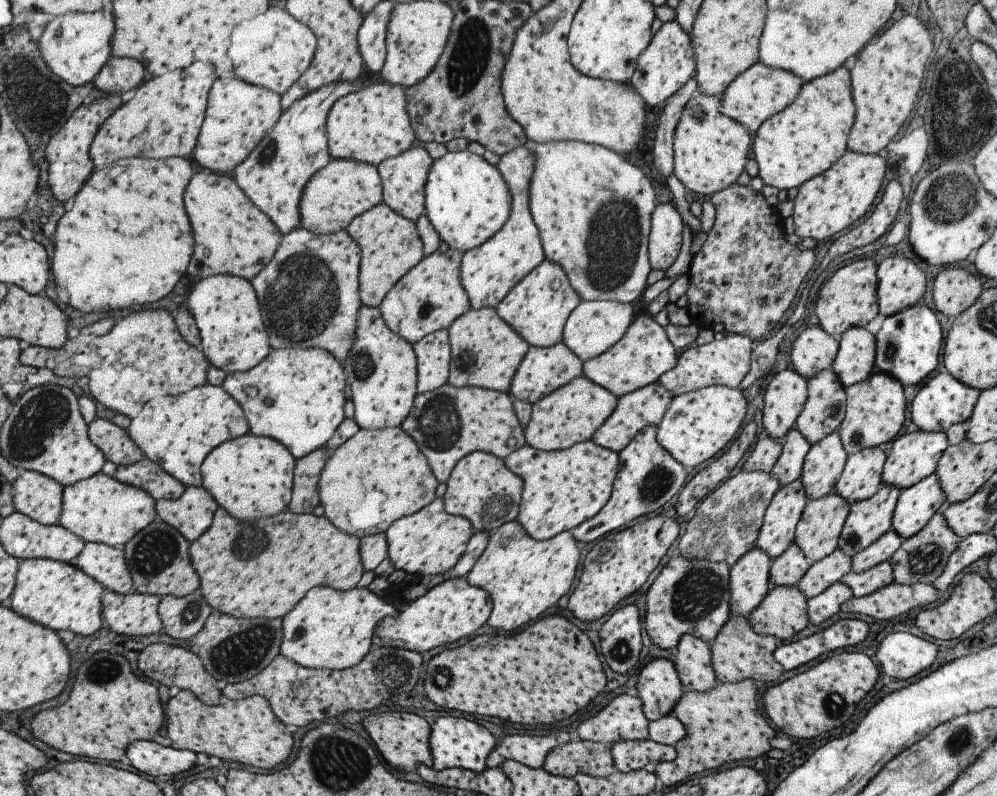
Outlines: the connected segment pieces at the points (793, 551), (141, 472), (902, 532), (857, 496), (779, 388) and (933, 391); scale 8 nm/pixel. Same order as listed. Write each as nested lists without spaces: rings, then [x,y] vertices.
[[[792,543],[772,561],[769,572],[770,582],[776,587],[796,587],[808,572],[810,565],[810,560],[806,558],[800,547]]]
[[[148,458],[131,465],[120,465],[114,478],[145,490],[156,502],[160,499],[176,500],[184,494],[186,488],[179,480],[170,476],[161,464]]]
[[[936,473],[910,488],[901,490],[893,512],[893,529],[902,540],[920,532],[932,516],[945,506],[945,494]]]
[[[880,446],[849,455],[834,492],[852,505],[874,496],[884,483],[881,476],[887,454]]]
[[[791,367],[776,374],[764,396],[763,425],[768,437],[783,440],[794,428],[808,395],[807,379]]]
[[[934,373],[924,381],[922,389],[916,394],[912,403],[912,420],[921,431],[927,433],[946,432],[952,425],[967,421],[978,402],[981,390],[965,385],[950,373]]]

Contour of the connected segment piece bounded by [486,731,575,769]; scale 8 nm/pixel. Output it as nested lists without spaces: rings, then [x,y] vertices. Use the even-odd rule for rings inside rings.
[[[564,731],[543,736],[511,735],[496,745],[489,754],[486,764],[490,768],[500,767],[508,759],[514,759],[533,769],[542,769],[548,753],[568,744],[574,734]]]

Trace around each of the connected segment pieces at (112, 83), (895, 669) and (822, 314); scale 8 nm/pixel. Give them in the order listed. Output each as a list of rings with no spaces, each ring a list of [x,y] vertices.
[[[110,56],[92,81],[107,95],[121,95],[141,85],[142,80],[144,66],[140,66],[134,59]]]
[[[892,632],[882,640],[877,656],[884,674],[908,680],[930,668],[938,656],[938,646],[908,632]]]
[[[868,258],[856,260],[848,266],[842,266],[821,288],[816,303],[816,316],[820,320],[819,325],[837,341],[849,328],[868,326],[878,316],[877,266]]]

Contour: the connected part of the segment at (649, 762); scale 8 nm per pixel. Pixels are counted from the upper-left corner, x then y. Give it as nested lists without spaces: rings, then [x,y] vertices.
[[[648,738],[643,741],[619,740],[612,744],[611,753],[616,770],[627,773],[673,761],[677,750],[675,746],[663,745]]]

